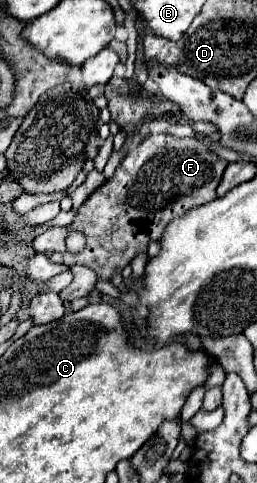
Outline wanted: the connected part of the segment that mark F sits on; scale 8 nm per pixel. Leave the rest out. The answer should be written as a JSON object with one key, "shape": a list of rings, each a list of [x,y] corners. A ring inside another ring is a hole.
{"shape":[[[167,133],[149,135],[127,153],[115,175],[87,197],[87,201],[77,209],[77,217],[67,227],[51,227],[37,236],[32,246],[36,253],[63,253],[67,267],[83,263],[91,267],[99,279],[109,281],[117,271],[129,265],[135,255],[147,251],[149,241],[159,241],[171,219],[183,215],[191,207],[213,201],[225,167],[227,161],[221,159],[205,141],[173,137]],[[69,231],[85,235],[87,243],[83,251],[67,253]]]}

